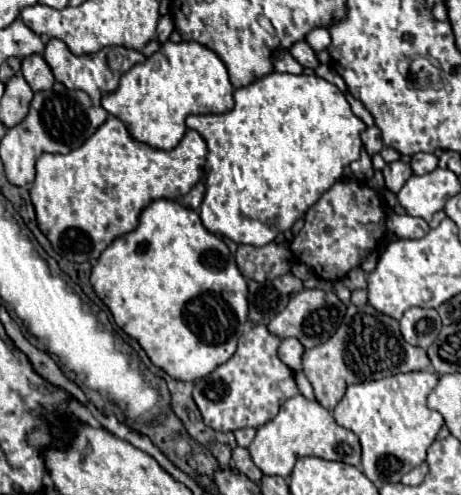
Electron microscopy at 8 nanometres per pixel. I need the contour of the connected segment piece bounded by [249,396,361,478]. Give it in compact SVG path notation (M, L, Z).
M295 396L289 398L279 414L265 424L263 428L257 430L255 440L249 446L251 458L255 462L255 466L267 474L267 476L283 476L287 478L293 472L295 460L303 458L303 456L317 456L323 460L339 460L345 464L353 464L359 466L361 464L361 446L359 446L359 438L339 426L333 418L333 414L323 408L319 402L311 402L303 396Z

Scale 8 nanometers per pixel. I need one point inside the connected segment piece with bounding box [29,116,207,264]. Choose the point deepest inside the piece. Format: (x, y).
(84, 200)

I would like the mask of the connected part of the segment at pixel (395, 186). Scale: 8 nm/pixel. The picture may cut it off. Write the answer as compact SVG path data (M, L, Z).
M397 160L397 162L391 162L383 168L383 178L385 178L385 186L391 190L391 192L399 192L401 186L407 182L407 178L413 176L413 170L409 164Z

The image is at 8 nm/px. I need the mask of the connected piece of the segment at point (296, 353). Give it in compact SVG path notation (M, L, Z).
M285 338L285 340L281 342L281 346L279 346L279 358L281 358L289 368L293 368L295 372L299 372L299 370L303 368L303 364L301 364L303 352L305 352L303 344L301 344L299 340L295 340L295 338Z

